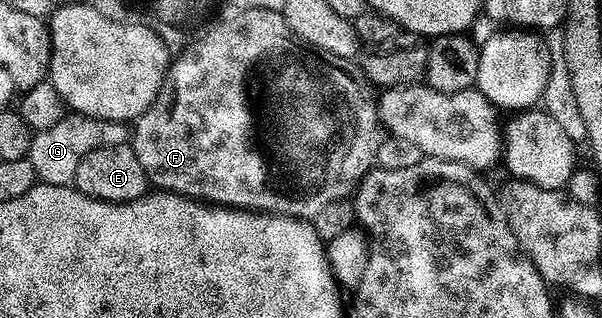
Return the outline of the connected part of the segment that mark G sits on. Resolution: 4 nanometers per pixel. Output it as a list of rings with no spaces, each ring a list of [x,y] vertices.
[[[68,113],[62,121],[58,121],[58,125],[33,134],[27,158],[30,165],[34,165],[34,173],[39,182],[62,188],[69,186],[75,180],[78,164],[82,162],[82,157],[86,157],[86,153],[94,153],[94,149],[102,149],[110,145],[122,145],[128,143],[129,139],[129,128],[123,123]]]

